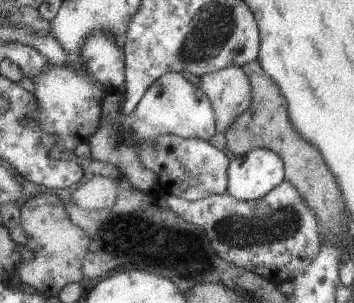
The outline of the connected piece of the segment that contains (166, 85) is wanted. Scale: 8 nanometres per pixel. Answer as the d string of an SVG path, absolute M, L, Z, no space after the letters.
M165 73L146 90L135 108L126 115L126 128L140 139L152 139L159 135L175 135L182 139L208 141L215 134L213 111L205 93L188 82L181 73Z

